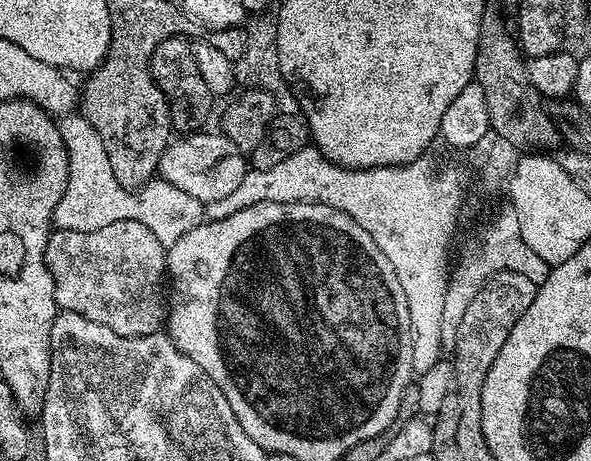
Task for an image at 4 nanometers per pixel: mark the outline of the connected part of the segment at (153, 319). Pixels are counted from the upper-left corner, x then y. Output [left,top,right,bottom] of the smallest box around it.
[46,220,168,336]

